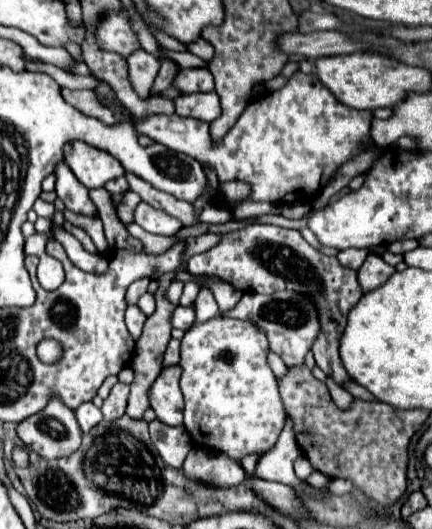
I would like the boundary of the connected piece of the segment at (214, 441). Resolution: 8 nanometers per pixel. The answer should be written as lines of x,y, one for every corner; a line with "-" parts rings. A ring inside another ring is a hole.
214,316
202,324
194,324
180,342
180,390
184,394
184,428
196,446
216,450
232,460
242,460
248,454
262,454
270,450
284,424
286,414
278,394
276,376
266,366
266,336
246,320

